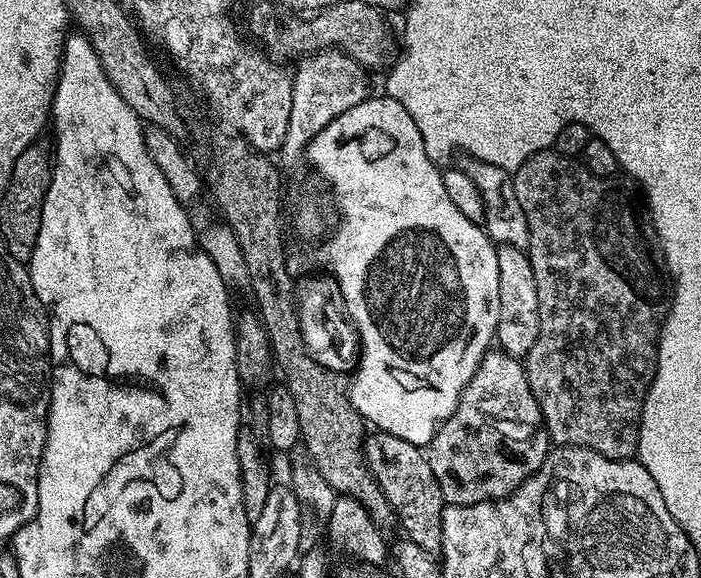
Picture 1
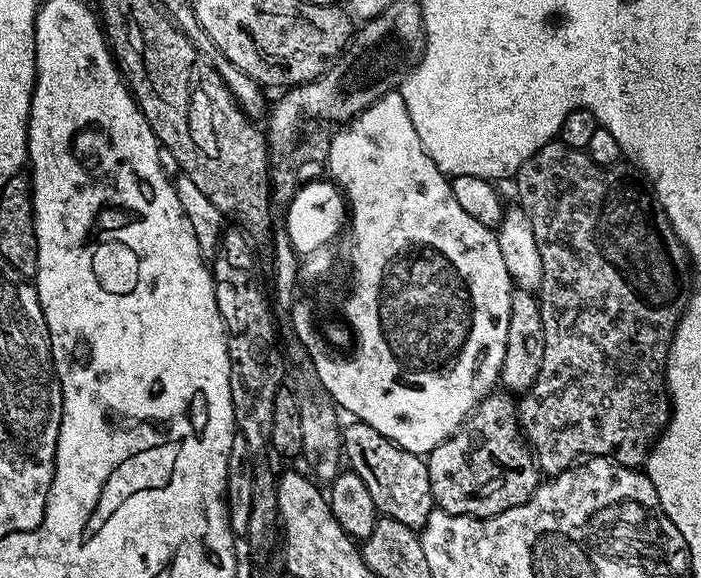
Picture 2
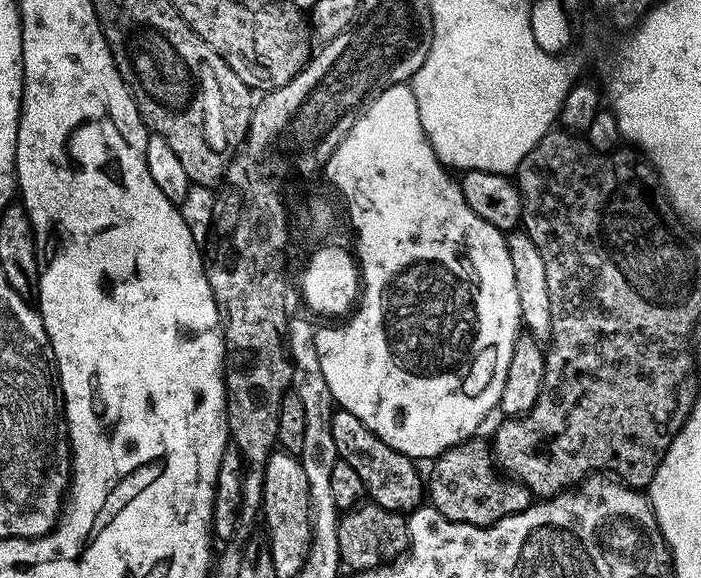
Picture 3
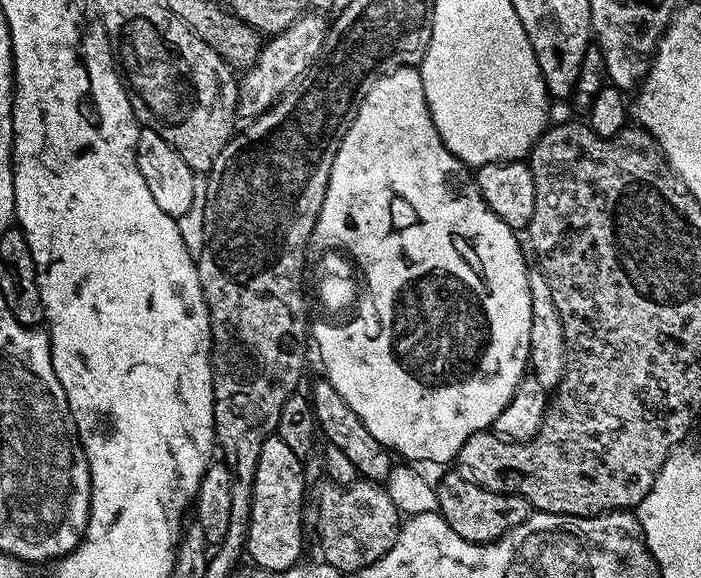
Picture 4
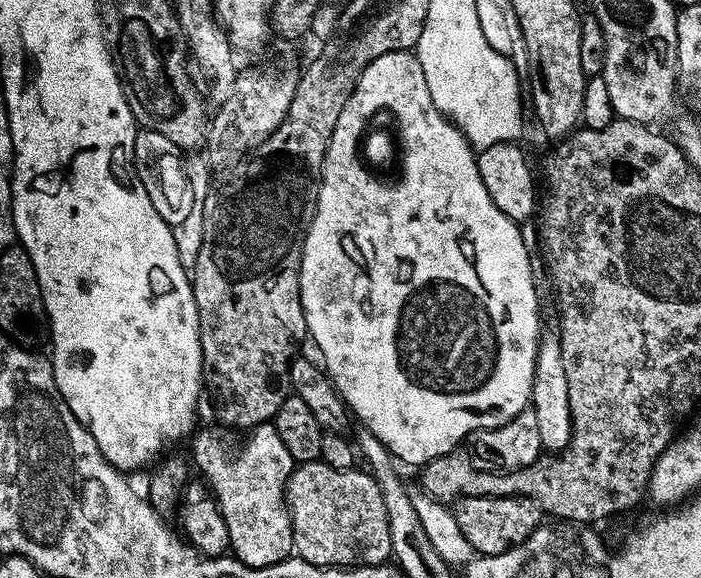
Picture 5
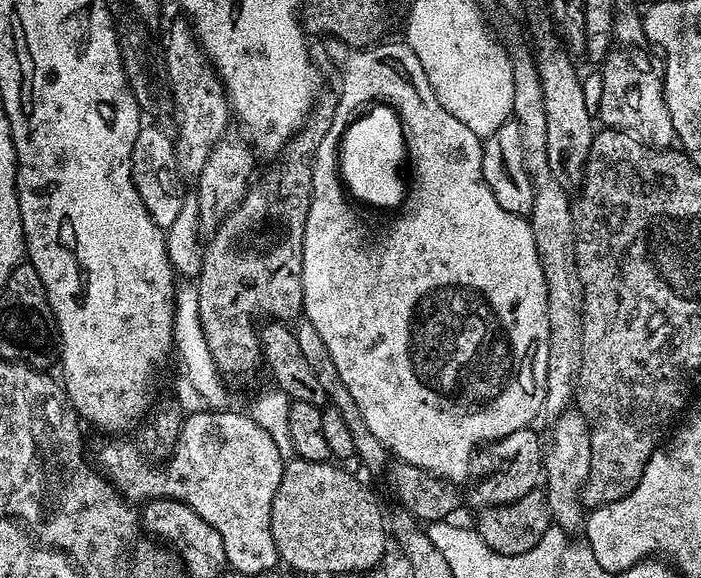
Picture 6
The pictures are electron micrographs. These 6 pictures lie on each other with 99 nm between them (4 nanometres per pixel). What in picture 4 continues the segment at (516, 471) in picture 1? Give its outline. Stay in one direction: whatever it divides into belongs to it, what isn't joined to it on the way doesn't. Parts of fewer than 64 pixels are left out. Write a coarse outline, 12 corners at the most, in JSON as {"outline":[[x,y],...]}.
{"outline":[[453,470],[435,485],[454,534],[488,544],[530,515]]}

